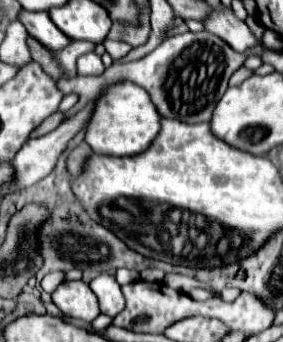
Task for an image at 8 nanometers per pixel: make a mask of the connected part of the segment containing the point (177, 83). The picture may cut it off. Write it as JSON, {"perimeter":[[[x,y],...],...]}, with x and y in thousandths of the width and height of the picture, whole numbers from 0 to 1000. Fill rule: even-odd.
{"perimeter":[[[661,91],[647,102],[611,102],[583,114],[555,143],[541,143],[527,161],[512,161],[491,178],[442,184],[442,190],[406,184],[378,196],[350,225],[208,231],[201,243],[208,243],[208,266],[223,266],[230,278],[244,272],[279,278],[279,301],[258,313],[258,325],[279,325],[300,313],[300,301],[329,295],[343,272],[364,260],[364,249],[420,231],[456,231],[534,278],[534,295],[569,342],[604,342],[661,360],[746,354],[746,330],[767,307],[767,289],[788,284],[802,260],[802,237],[823,219],[823,208],[845,202],[876,167],[919,167],[940,140],[936,132],[905,135],[866,155],[837,155],[816,137],[802,137],[788,114],[746,102],[739,91],[703,91],[703,96]]]}

